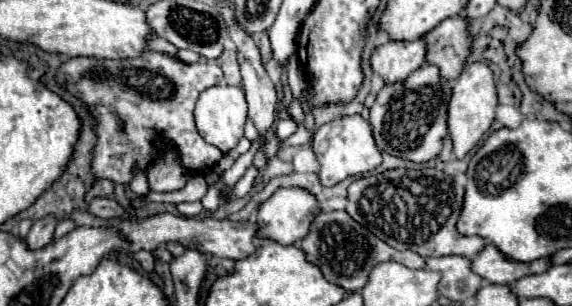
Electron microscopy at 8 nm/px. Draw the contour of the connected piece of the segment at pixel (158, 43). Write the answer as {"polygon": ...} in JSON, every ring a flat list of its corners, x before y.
{"polygon":[[148,34,146,36,146,44,152,48,152,50,156,50,156,52,164,52,164,54,170,54,170,56,176,56,176,48,172,46,172,44,168,44,164,38,156,38,154,34]]}

